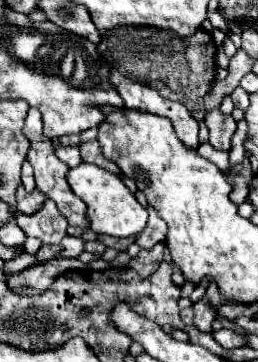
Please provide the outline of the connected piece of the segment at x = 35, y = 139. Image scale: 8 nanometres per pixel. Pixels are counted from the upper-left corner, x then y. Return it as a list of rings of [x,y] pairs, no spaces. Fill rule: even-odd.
[[[29,109],[29,115],[25,119],[25,135],[29,137],[31,141],[31,149],[29,149],[29,155],[27,155],[27,161],[33,165],[35,169],[35,181],[37,181],[37,189],[41,193],[45,193],[49,199],[53,199],[57,203],[57,209],[67,217],[69,225],[73,227],[81,227],[81,229],[89,229],[89,221],[87,221],[87,209],[83,205],[83,201],[79,201],[79,197],[75,197],[75,193],[71,191],[65,175],[69,171],[69,167],[59,161],[59,157],[55,155],[55,147],[53,147],[53,141],[49,137],[43,135],[43,123],[41,123],[41,113],[37,109]]]

